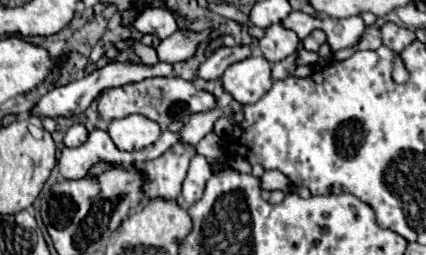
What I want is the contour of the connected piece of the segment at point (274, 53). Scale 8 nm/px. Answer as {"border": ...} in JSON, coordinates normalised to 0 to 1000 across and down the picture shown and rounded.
{"border":[[[653,82],[653,90],[638,90],[620,122],[620,145],[610,153],[610,184],[615,184],[620,224],[634,247],[648,247],[648,239],[662,239],[667,224],[685,216],[704,184],[704,153],[685,114],[671,114]]]}

